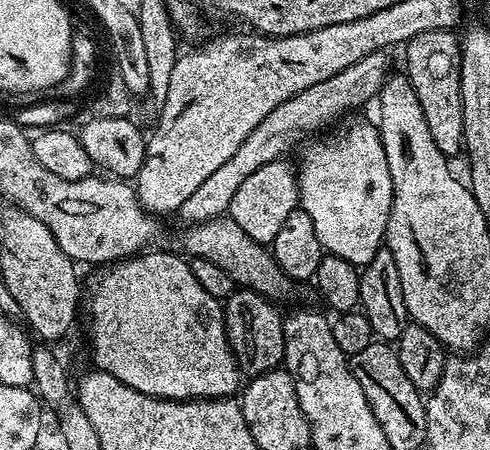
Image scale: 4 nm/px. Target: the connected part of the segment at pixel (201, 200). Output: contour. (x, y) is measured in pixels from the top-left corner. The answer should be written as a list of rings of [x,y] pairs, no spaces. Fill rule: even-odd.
[[[386,50],[374,51],[369,53],[369,57],[361,57],[357,65],[349,65],[349,69],[341,69],[329,81],[317,81],[317,85],[309,85],[301,93],[289,97],[289,101],[281,101],[245,141],[237,148],[237,153],[225,161],[205,182],[180,205],[177,212],[178,218],[184,219],[184,224],[194,225],[204,223],[210,219],[218,219],[226,216],[231,210],[233,193],[241,189],[241,181],[249,177],[249,173],[257,173],[261,165],[269,165],[282,160],[283,155],[294,143],[302,141],[305,135],[311,135],[314,131],[319,131],[322,127],[330,125],[334,119],[342,117],[346,111],[351,111],[354,107],[359,107],[362,103],[367,103],[376,98],[383,83],[386,81],[389,72],[392,70],[391,63],[387,60]],[[391,67],[391,68],[390,68]]]

